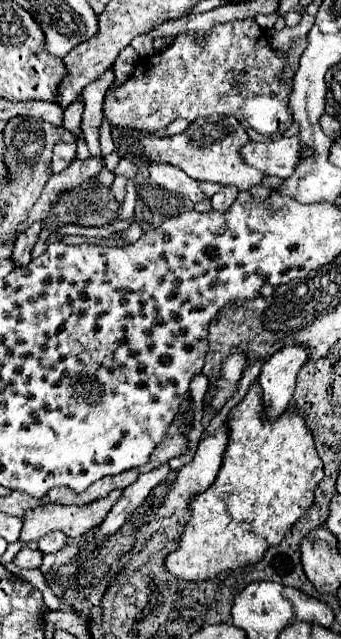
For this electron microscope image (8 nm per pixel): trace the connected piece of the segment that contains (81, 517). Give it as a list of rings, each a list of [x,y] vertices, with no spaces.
[[[112,490],[108,496],[86,506],[46,504],[42,508],[28,510],[20,540],[32,542],[52,530],[62,530],[70,538],[80,538],[88,530],[98,526],[100,520],[104,520],[104,516],[112,510],[112,506],[118,502],[120,496],[122,490]]]

